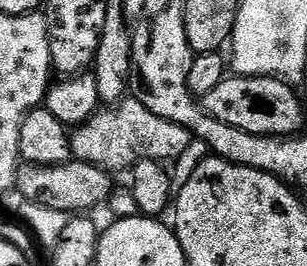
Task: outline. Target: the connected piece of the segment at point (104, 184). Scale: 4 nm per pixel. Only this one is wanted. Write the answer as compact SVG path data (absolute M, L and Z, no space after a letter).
M71 159L66 165L30 165L22 164L17 170L16 192L21 192L22 202L30 201L43 207L51 207L51 211L68 213L70 215L85 215L96 205L101 205L113 193L114 178L105 169L95 167L86 161Z

